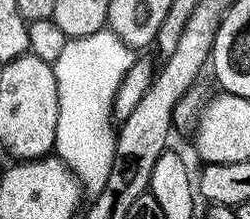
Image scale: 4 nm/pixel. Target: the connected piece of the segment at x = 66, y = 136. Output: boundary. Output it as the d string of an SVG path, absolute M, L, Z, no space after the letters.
M102 29L70 38L63 47L63 53L59 53L53 62L55 85L59 89L55 154L71 168L78 184L84 190L86 187L93 197L107 185L107 173L111 173L117 152L114 128L101 127L101 115L112 116L113 98L119 89L119 81L123 81L127 69L131 69L134 58L134 48L127 46L115 32Z

